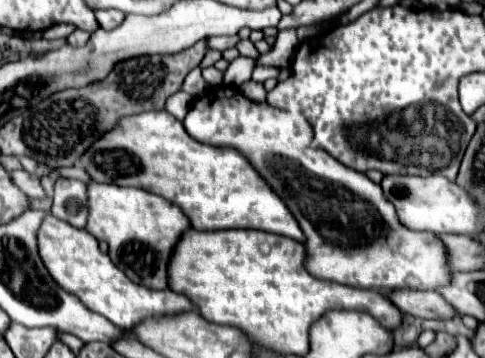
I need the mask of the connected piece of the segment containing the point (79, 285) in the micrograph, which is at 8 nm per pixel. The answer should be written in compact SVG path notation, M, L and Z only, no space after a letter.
M48 214L38 230L38 250L44 266L48 268L50 276L56 280L60 288L64 288L70 294L76 294L82 304L108 318L112 324L132 330L138 322L142 322L146 316L158 316L158 314L178 314L194 310L190 300L182 294L176 294L172 290L148 290L144 286L134 284L124 272L120 272L108 254L100 252L98 240L82 230L68 226L68 222Z

